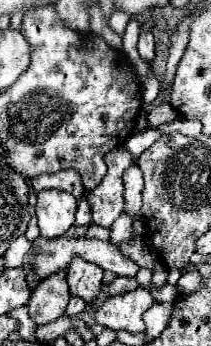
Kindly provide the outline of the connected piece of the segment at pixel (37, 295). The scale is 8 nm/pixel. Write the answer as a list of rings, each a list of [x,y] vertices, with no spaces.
[[[66,271],[50,275],[32,291],[28,301],[30,317],[36,321],[36,325],[48,325],[66,313],[68,299],[70,291],[66,283]]]

